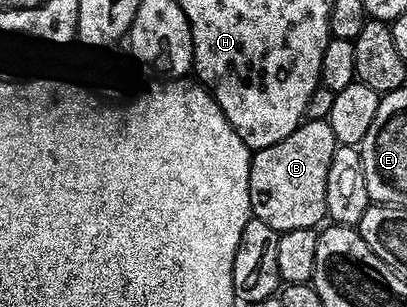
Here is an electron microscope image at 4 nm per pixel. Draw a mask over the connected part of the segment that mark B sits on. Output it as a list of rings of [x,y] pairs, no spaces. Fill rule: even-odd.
[[[308,118],[297,129],[293,129],[293,133],[285,137],[285,141],[277,141],[277,145],[269,145],[254,152],[249,169],[249,205],[252,216],[265,221],[269,229],[280,233],[289,229],[318,228],[327,219],[325,181],[329,178],[329,161],[333,161],[336,146],[333,129],[326,119]]]

